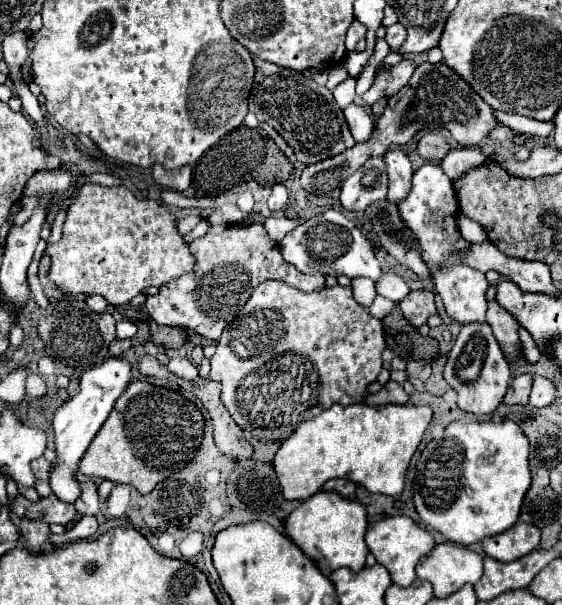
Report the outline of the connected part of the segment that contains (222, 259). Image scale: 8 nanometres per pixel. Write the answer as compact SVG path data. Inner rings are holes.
M263 224L251 226L209 226L203 238L197 238L189 246L195 256L195 268L167 284L161 284L157 296L147 296L147 310L151 318L161 326L179 326L197 332L207 340L219 340L223 328L235 318L235 314L249 300L253 288L267 280L279 280L303 292L325 286L323 274L303 274L295 266L287 264Z

